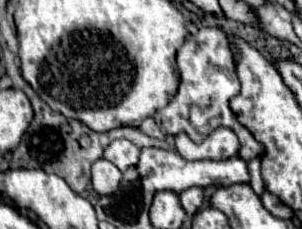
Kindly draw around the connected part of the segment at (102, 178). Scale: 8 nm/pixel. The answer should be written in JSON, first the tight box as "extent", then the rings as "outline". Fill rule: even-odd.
{"extent":[92,160,122,196],"outline":[[[96,160],[92,166],[92,186],[100,196],[114,194],[120,190],[122,172],[110,160]]]}

